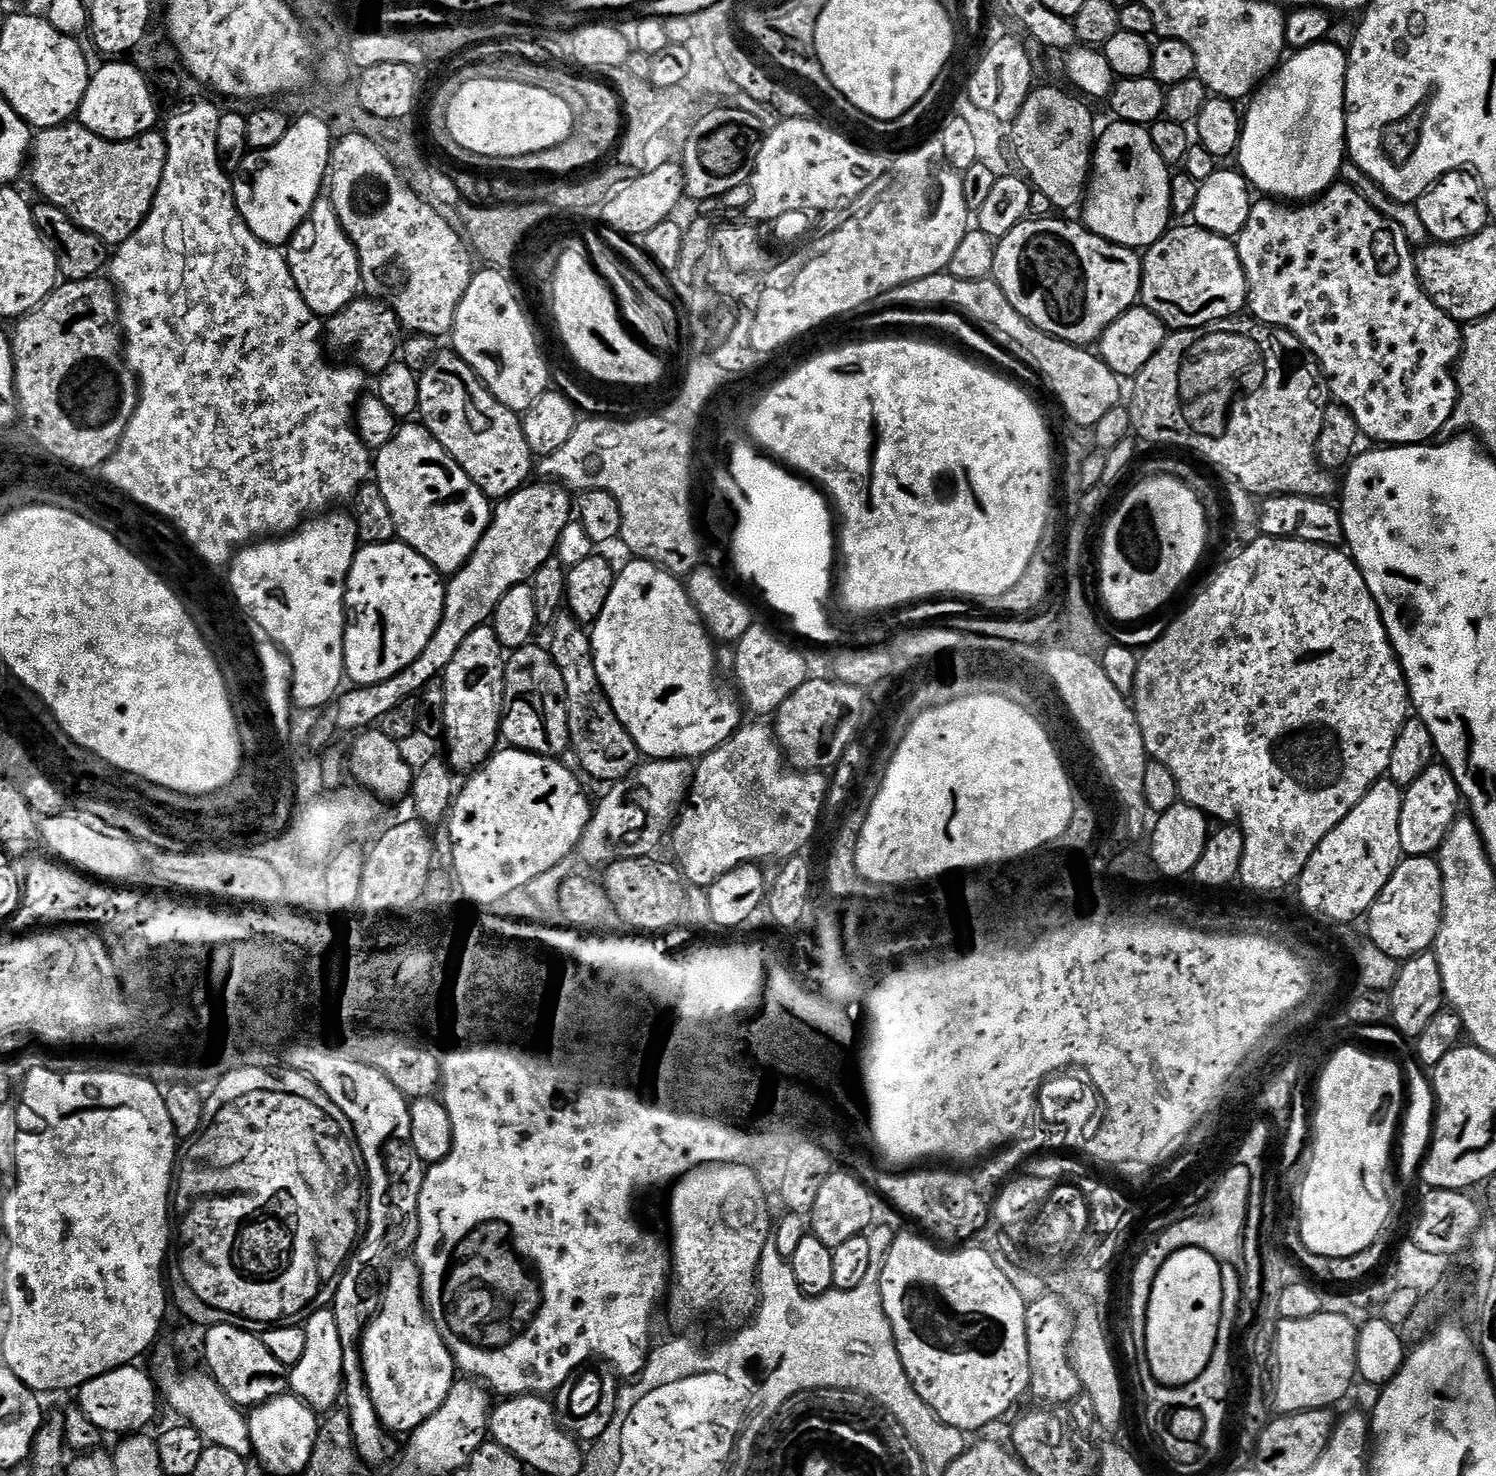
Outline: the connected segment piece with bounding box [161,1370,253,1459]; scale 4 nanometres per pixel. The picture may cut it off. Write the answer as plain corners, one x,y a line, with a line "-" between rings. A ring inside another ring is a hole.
164,1371
162,1374
164,1390
161,1384
163,1399
165,1396
171,1408
179,1415
177,1417
196,1428
209,1445
231,1450
239,1457
249,1459
253,1455
253,1450
247,1415
237,1408
236,1404
230,1402
210,1374
202,1374

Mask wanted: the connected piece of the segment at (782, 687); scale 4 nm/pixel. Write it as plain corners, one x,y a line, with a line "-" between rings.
754,622
746,634
734,645
736,657
732,660
732,668
736,671
735,691
742,701
743,707
753,712
753,717
768,718
779,712
782,702
798,690
810,678
808,660
796,648
791,648
784,640
779,640
766,625

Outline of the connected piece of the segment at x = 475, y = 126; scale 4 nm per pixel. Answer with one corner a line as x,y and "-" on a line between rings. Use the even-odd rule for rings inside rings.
482,78
467,82
449,99
446,110
448,135
464,150
494,158
522,157
531,152
550,150
574,128
570,106
547,86
528,86
522,82

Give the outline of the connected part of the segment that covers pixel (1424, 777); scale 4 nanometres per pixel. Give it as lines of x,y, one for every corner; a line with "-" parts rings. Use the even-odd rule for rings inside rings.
1434,762
1412,784
1403,789
1402,818
1400,819
1400,850
1405,857
1432,856
1439,853
1452,824
1462,808
1460,788
1454,774
1443,763

